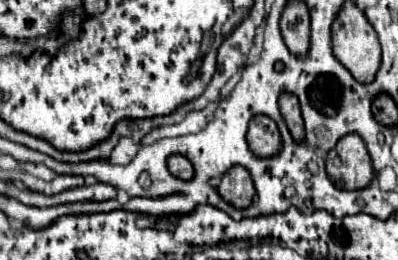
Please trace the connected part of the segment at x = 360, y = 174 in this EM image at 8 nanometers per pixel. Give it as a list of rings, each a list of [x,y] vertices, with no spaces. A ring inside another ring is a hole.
[[[356,133],[340,139],[328,153],[326,173],[338,189],[356,191],[370,185],[370,181],[374,179],[372,159],[366,151],[364,141]]]

